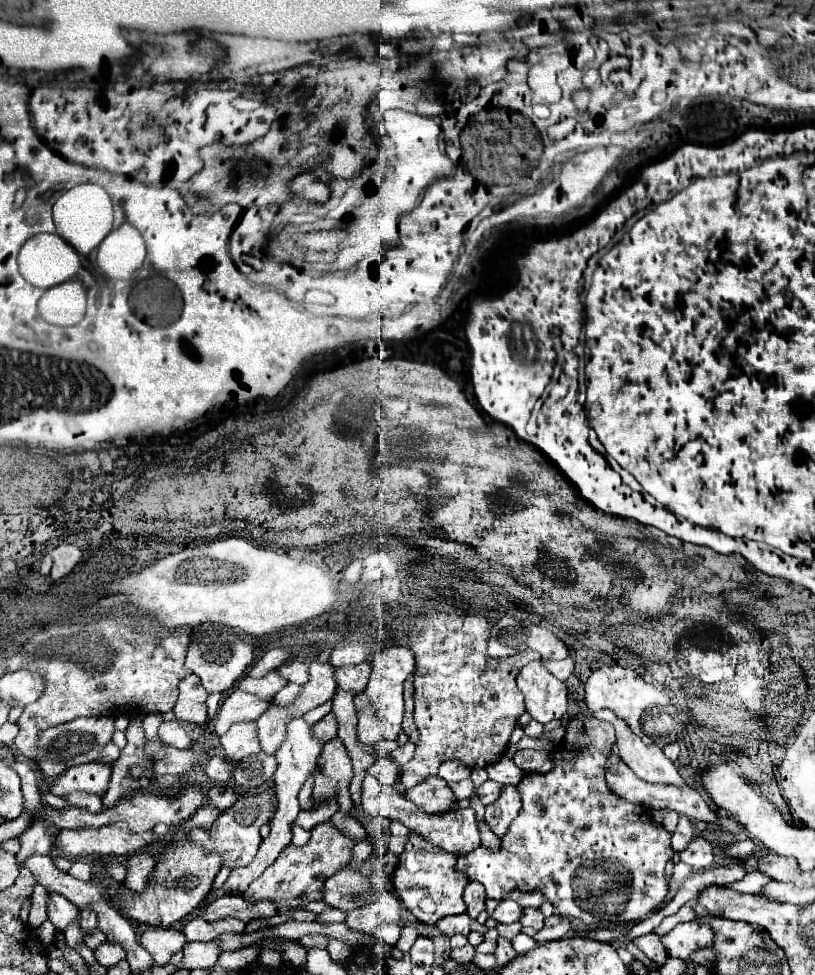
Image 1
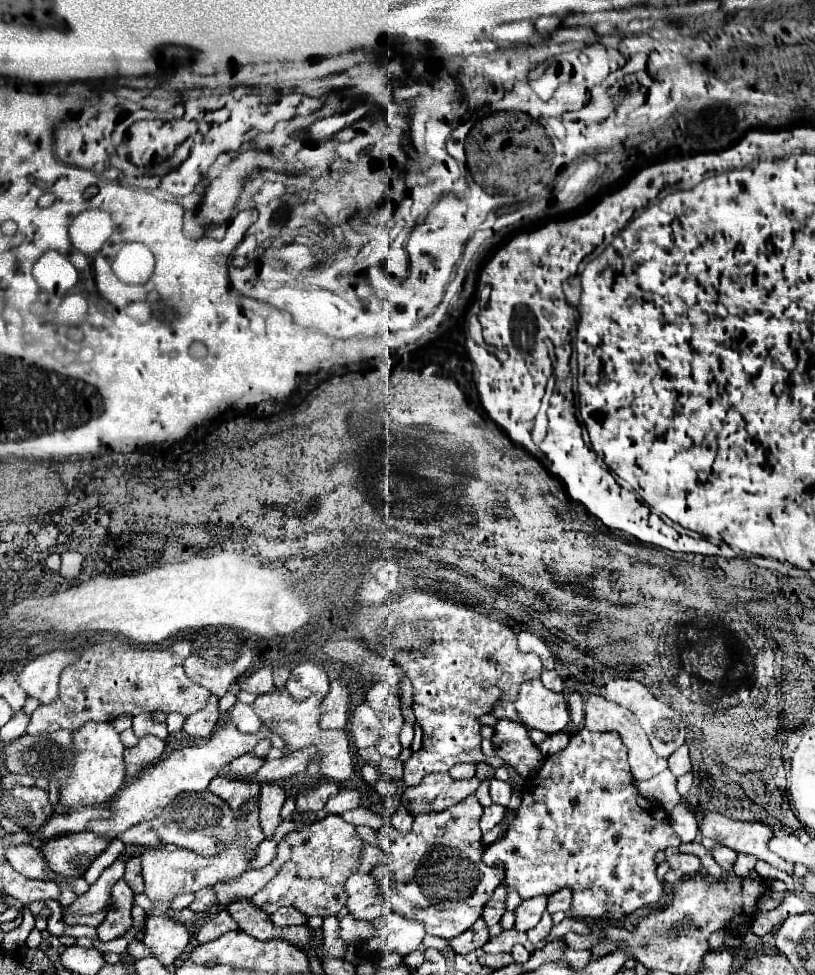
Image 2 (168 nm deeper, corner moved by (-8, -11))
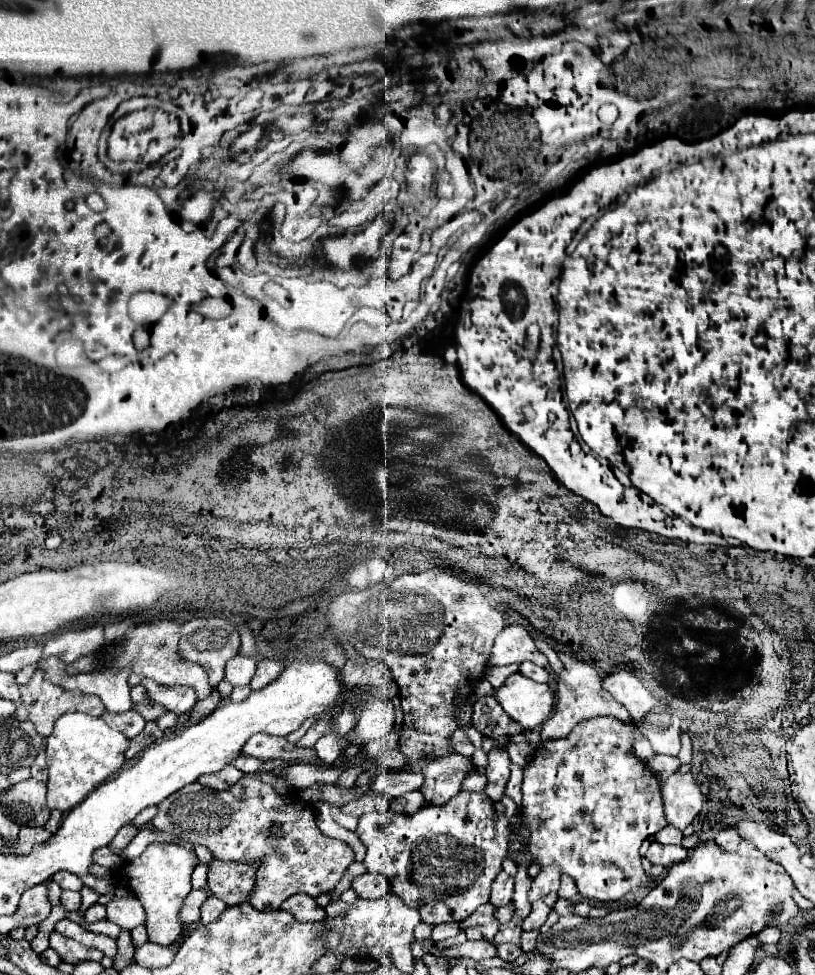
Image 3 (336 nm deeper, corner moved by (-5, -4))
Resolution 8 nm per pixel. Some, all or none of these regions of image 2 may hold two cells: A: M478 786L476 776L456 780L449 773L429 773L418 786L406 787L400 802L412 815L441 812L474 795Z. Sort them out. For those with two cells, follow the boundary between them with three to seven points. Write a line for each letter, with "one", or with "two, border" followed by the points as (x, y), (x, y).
A: one

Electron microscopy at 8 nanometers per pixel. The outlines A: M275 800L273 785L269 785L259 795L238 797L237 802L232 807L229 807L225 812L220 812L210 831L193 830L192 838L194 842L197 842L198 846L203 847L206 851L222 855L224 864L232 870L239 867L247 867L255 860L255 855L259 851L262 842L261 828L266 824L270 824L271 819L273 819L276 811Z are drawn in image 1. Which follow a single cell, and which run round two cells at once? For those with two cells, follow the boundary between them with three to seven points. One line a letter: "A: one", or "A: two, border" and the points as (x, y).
A: one

